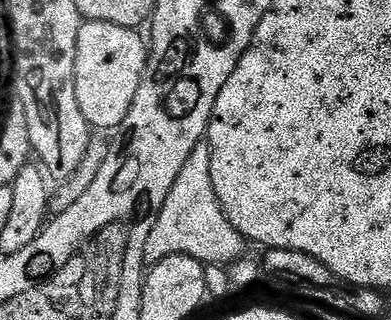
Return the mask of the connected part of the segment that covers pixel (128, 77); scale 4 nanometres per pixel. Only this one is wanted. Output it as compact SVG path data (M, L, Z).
M86 20L83 23L80 38L76 38L76 102L80 102L80 114L84 114L91 129L116 130L120 122L128 118L128 110L132 110L136 90L140 90L140 82L146 72L147 55L148 44L141 31L99 20Z

